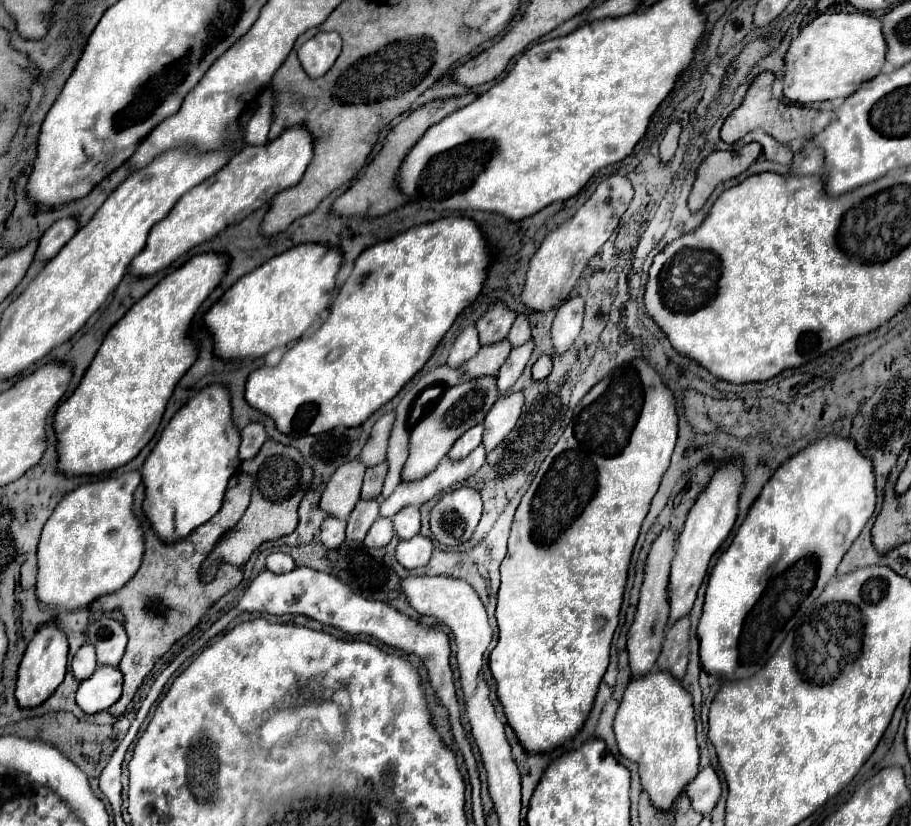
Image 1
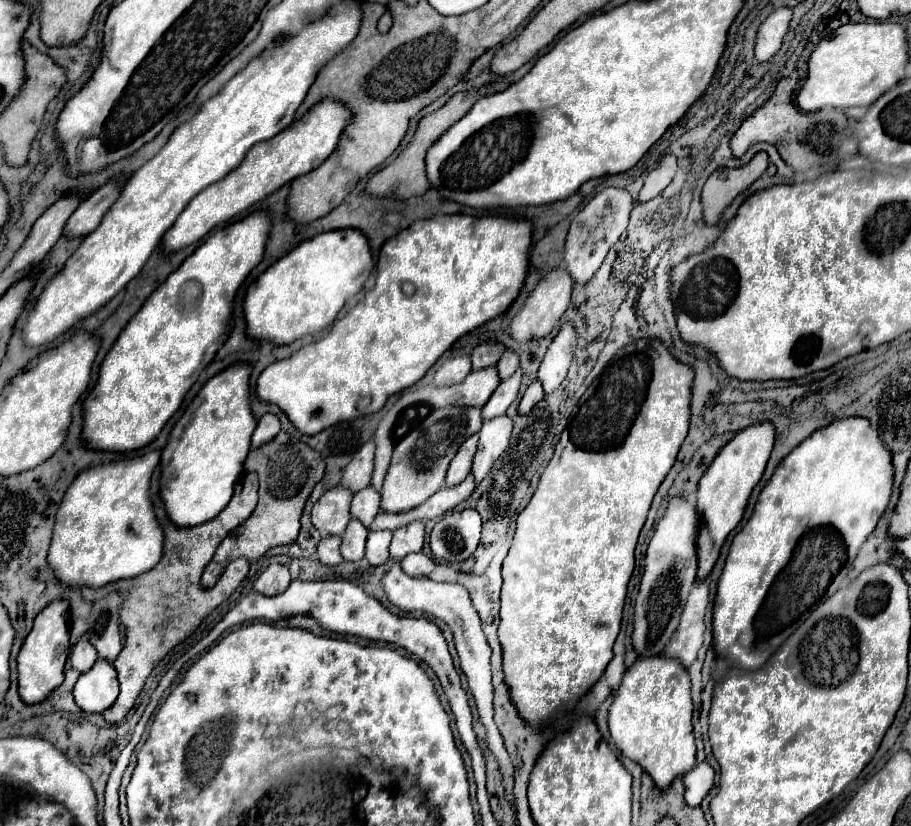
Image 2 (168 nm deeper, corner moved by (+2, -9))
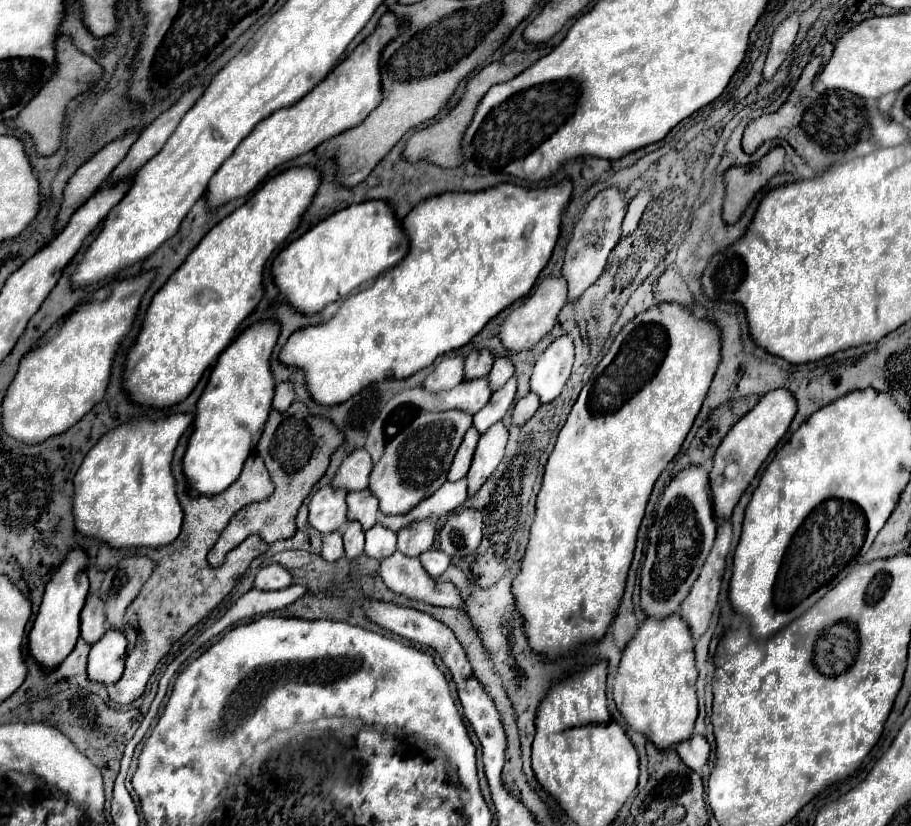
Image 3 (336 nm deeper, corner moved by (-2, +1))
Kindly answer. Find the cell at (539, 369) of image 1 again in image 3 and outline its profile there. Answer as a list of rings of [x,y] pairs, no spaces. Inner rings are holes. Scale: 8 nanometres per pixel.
[[[529,392],[525,398],[521,398],[515,404],[515,408],[513,408],[513,424],[525,424],[537,412],[539,406],[541,406],[539,398],[533,392]]]

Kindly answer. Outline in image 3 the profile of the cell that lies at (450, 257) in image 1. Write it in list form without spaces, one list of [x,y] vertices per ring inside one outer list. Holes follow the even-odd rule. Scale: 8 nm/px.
[[[563,182],[559,186],[551,186],[551,188],[519,188],[519,186],[511,186],[511,184],[499,184],[495,188],[483,190],[483,192],[447,192],[441,196],[433,196],[425,202],[421,202],[419,206],[415,206],[403,220],[401,228],[409,238],[409,252],[407,256],[393,266],[391,270],[387,270],[385,274],[381,274],[373,286],[361,290],[355,296],[349,296],[343,306],[337,310],[337,314],[325,322],[325,324],[317,324],[317,326],[307,326],[303,330],[297,330],[289,336],[287,344],[283,346],[283,350],[279,352],[279,362],[283,366],[295,366],[303,372],[305,376],[305,388],[309,392],[309,396],[313,398],[313,402],[321,404],[321,406],[335,406],[339,402],[347,402],[347,398],[359,394],[359,390],[367,388],[371,382],[381,382],[383,378],[409,378],[411,374],[431,366],[435,362],[437,356],[443,356],[451,350],[457,350],[461,346],[465,346],[475,334],[481,332],[481,328],[495,318],[501,310],[505,310],[507,306],[511,306],[513,302],[521,300],[523,296],[529,294],[529,290],[535,284],[535,278],[539,276],[539,272],[547,266],[551,252],[555,248],[555,242],[559,238],[559,226],[561,226],[561,212],[565,210],[567,202],[571,196],[571,184]]]

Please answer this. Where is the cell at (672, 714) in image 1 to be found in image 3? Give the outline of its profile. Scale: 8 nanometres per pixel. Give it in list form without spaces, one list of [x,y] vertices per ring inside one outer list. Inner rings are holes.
[[[679,614],[667,620],[647,618],[629,646],[623,650],[619,670],[613,686],[613,700],[625,722],[659,750],[675,748],[693,734],[697,720],[697,694],[695,694],[695,654],[693,638]]]

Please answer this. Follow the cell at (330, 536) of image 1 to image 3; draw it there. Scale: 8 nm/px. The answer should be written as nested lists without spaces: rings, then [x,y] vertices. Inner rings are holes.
[[[331,532],[327,536],[323,536],[323,550],[321,556],[327,562],[335,562],[343,556],[343,540],[341,540],[341,532]]]

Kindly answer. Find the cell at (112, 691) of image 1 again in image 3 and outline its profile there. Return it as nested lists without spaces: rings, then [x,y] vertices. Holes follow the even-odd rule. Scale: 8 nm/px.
[[[107,630],[105,636],[91,646],[87,676],[91,682],[99,682],[103,686],[115,684],[125,666],[127,640],[121,630]]]

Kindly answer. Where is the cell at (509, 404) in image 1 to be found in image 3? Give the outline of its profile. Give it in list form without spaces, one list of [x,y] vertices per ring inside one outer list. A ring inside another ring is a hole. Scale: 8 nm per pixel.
[[[495,422],[487,432],[481,434],[481,440],[479,440],[475,456],[473,456],[471,470],[467,474],[469,496],[475,494],[483,486],[483,482],[491,476],[491,472],[501,462],[503,450],[507,444],[507,436],[509,436],[509,430],[503,422]]]

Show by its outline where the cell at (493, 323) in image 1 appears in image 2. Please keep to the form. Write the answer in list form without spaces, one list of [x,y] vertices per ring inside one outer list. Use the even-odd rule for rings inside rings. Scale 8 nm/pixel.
[[[485,342],[485,344],[477,346],[471,354],[473,370],[483,370],[487,366],[495,366],[503,352],[505,352],[505,346],[497,344],[497,342]]]

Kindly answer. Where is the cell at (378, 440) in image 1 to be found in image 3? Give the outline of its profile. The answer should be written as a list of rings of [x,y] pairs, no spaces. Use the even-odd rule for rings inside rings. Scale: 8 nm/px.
[[[365,448],[353,450],[343,464],[339,466],[331,486],[333,488],[345,488],[347,492],[357,492],[357,490],[365,490],[369,486],[369,474],[373,470],[373,462],[371,456]]]

